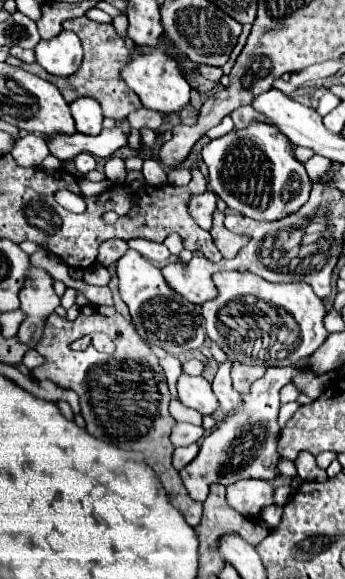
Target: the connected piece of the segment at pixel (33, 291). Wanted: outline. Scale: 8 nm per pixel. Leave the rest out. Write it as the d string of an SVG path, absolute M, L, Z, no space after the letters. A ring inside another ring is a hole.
M31 266L25 284L19 292L21 310L27 312L27 320L21 324L17 338L31 348L41 340L45 318L59 306L59 296L53 290L53 276L43 268Z

